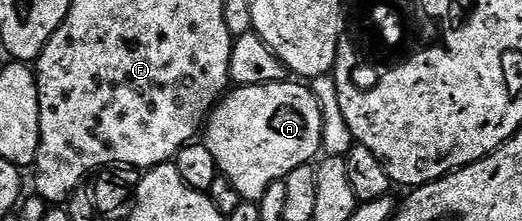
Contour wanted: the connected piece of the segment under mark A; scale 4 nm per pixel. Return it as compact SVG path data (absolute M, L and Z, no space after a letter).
M300 81L236 87L229 90L212 108L202 131L202 142L206 149L210 149L214 161L218 161L220 174L226 176L230 185L234 185L234 189L238 189L241 200L244 201L258 201L270 185L281 182L287 175L294 173L294 169L309 166L321 154L321 141L320 106L311 86Z

